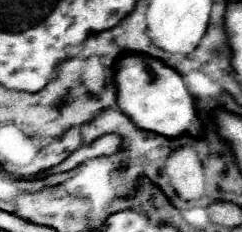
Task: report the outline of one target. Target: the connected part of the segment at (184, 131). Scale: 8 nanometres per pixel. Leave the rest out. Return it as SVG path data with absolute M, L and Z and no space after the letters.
M125 55L115 65L115 81L119 109L139 129L163 135L167 139L177 139L183 135L195 139L203 137L203 127L197 117L195 101L175 69L145 55Z

